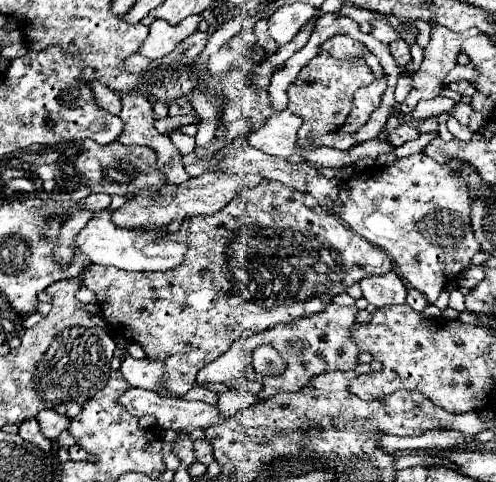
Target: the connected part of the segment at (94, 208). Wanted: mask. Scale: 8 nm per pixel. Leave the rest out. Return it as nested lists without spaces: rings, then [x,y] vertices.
[[[91,194],[89,198],[85,198],[85,208],[83,210],[91,210],[95,214],[99,214],[103,208],[107,208],[111,202],[109,194]]]

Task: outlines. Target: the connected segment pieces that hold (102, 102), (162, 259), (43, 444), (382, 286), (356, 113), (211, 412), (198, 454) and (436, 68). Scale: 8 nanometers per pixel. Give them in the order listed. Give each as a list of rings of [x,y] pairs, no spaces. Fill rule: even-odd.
[[[93,80],[91,84],[87,82],[87,86],[95,92],[95,102],[99,104],[99,108],[103,108],[105,112],[111,112],[111,114],[119,114],[121,112],[121,98],[119,94],[115,94],[111,88],[107,88],[105,84]]]
[[[105,210],[99,216],[95,216],[93,220],[87,222],[87,226],[83,230],[79,230],[79,234],[75,236],[75,250],[83,256],[89,258],[89,262],[93,264],[101,264],[101,266],[115,266],[119,270],[139,270],[139,272],[155,272],[155,270],[169,270],[181,264],[183,254],[187,250],[187,246],[182,243],[183,240],[175,240],[175,232],[179,232],[179,222],[173,221],[163,230],[157,230],[159,233],[164,232],[164,240],[159,240],[159,234],[155,230],[121,230],[115,224],[111,224],[112,212]]]
[[[31,418],[31,420],[27,420],[27,422],[23,422],[23,424],[19,426],[19,436],[25,438],[27,442],[35,444],[35,446],[41,448],[43,452],[49,452],[49,450],[51,450],[51,442],[49,442],[47,438],[41,436],[41,432],[39,432],[39,424],[35,422],[35,418]]]
[[[395,272],[365,278],[359,282],[359,286],[363,290],[363,298],[377,308],[393,306],[393,304],[405,304],[407,288],[403,286],[401,278]]]
[[[385,76],[377,82],[373,82],[371,86],[359,88],[359,92],[355,92],[355,102],[353,102],[353,110],[347,116],[343,128],[339,128],[339,134],[355,134],[371,116],[373,110],[377,110],[381,106],[381,96],[387,90],[387,80]]]
[[[129,388],[121,398],[119,404],[123,404],[123,408],[127,408],[127,412],[131,412],[135,418],[141,416],[153,416],[157,420],[159,428],[173,428],[173,430],[195,430],[195,428],[207,428],[207,426],[215,426],[221,424],[225,420],[223,414],[217,412],[215,406],[209,406],[205,402],[189,402],[185,398],[165,398],[159,396],[157,392],[145,390],[145,388]]]
[[[205,438],[193,442],[193,452],[195,452],[195,458],[199,462],[203,462],[205,466],[209,466],[213,462],[213,448],[211,448],[211,444]]]
[[[431,22],[431,40],[423,48],[423,62],[419,66],[419,72],[413,74],[413,88],[405,102],[399,106],[401,112],[413,110],[419,100],[435,98],[441,92],[443,78],[457,64],[461,40],[461,34],[455,34],[453,30]]]

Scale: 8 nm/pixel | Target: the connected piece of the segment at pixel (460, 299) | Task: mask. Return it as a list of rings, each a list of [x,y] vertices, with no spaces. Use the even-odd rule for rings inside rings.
[[[455,289],[450,293],[448,307],[458,312],[466,310],[464,295],[458,289]]]

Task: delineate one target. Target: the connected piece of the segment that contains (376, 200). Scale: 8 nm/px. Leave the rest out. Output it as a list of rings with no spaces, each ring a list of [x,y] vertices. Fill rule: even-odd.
[[[413,154],[407,158],[395,160],[389,168],[369,168],[355,172],[349,178],[339,182],[339,196],[331,200],[329,210],[343,218],[349,228],[359,236],[369,240],[373,246],[389,254],[399,274],[419,292],[425,294],[429,304],[439,298],[439,292],[451,276],[463,272],[471,262],[471,200],[479,186],[477,172],[461,172],[459,176],[451,174],[451,168],[435,162],[425,154]]]

